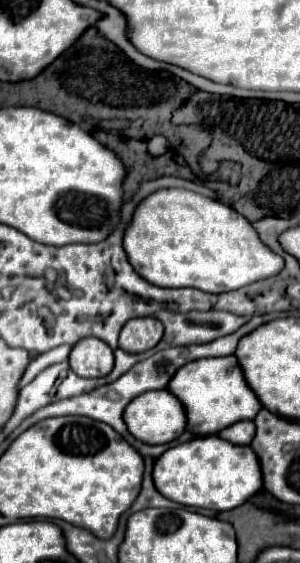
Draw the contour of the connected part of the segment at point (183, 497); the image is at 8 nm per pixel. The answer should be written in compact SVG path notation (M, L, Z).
M204 436L166 450L154 464L154 484L166 498L194 508L232 510L262 490L260 462L250 446L232 446L218 436Z

